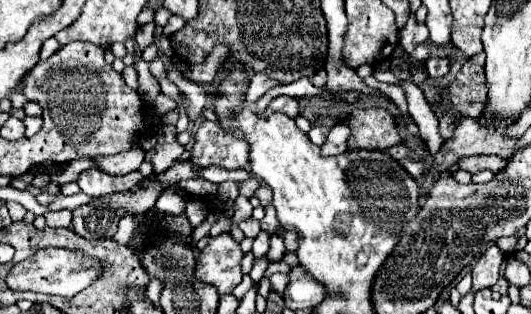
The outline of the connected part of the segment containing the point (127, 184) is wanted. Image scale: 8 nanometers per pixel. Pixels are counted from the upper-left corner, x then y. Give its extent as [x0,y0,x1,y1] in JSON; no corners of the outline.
[77,169,145,197]

